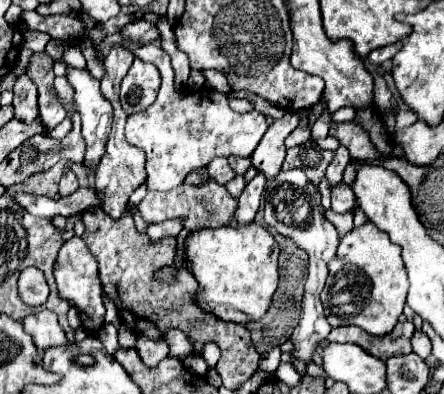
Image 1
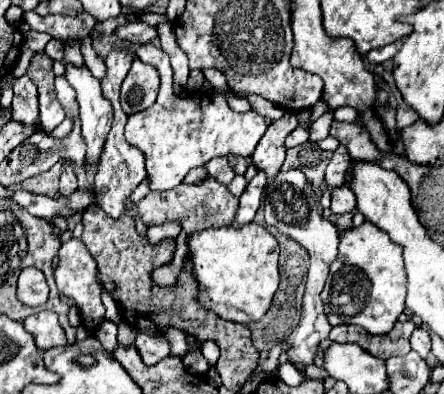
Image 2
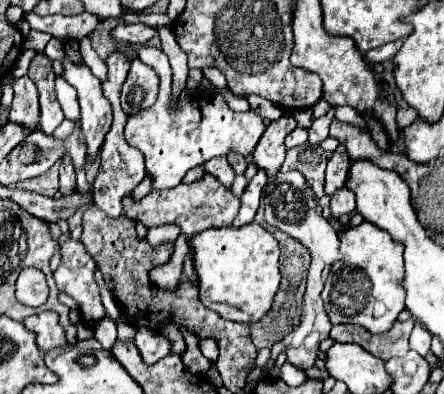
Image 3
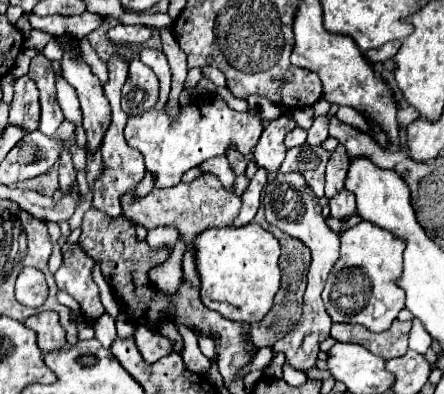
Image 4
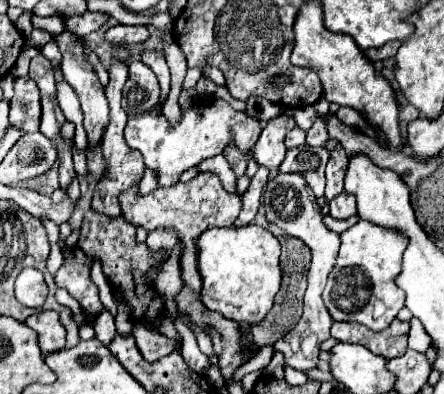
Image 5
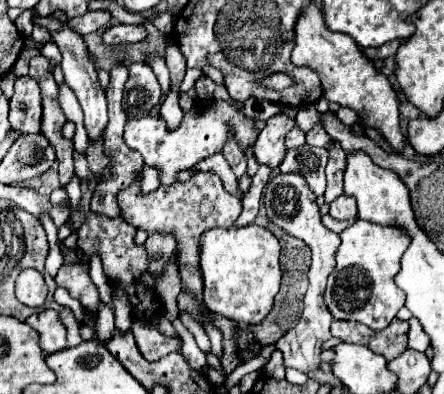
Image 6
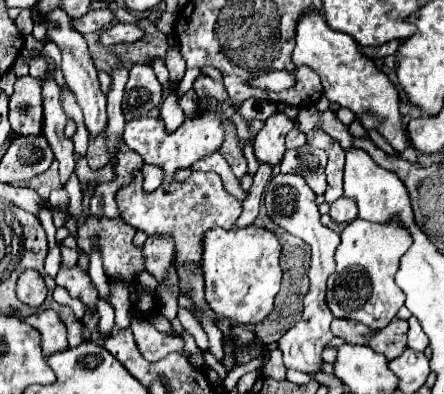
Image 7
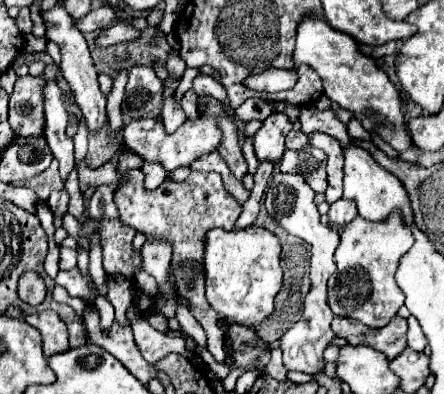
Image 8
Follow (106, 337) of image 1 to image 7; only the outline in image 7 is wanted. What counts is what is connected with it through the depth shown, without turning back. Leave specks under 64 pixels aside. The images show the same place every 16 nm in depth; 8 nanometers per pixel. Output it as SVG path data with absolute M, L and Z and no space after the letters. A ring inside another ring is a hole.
M99 297L96 310L99 316L99 330L104 336L108 336L115 323L114 309L108 302Z

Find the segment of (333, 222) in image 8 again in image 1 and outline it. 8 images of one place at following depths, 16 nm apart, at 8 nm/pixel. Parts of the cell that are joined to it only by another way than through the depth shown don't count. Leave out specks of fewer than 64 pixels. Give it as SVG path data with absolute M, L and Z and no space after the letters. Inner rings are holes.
M340 184L340 186L332 188L332 210L334 212L338 212L338 214L354 212L354 204L356 204L356 196L350 186Z

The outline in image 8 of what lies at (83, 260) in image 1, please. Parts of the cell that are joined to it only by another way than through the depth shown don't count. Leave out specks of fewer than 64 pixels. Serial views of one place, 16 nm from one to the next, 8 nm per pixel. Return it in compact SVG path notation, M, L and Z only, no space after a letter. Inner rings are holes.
M78 268L68 270L68 272L58 272L56 276L56 284L60 284L62 288L66 288L66 292L70 296L80 296L86 304L92 304L92 292L88 288L88 280L78 272Z

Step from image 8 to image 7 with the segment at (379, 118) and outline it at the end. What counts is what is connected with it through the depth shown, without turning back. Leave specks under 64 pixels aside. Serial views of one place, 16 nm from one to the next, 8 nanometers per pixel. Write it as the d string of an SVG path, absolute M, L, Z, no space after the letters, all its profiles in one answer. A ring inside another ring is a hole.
M308 12L302 16L296 28L296 48L292 52L292 62L296 66L306 64L318 72L324 86L324 96L330 102L358 114L356 118L364 128L374 128L398 154L412 148L408 140L406 126L400 114L400 96L388 76L376 68L374 60L358 50L358 44L348 34L334 32L328 28L326 20L318 12Z

